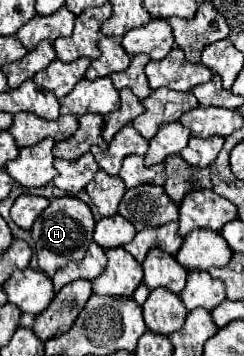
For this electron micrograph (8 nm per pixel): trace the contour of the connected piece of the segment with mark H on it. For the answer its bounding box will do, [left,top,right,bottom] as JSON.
[31,197,93,277]

